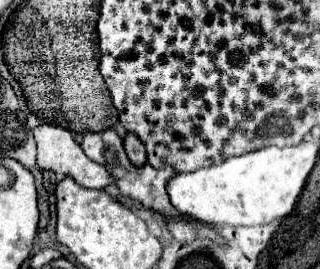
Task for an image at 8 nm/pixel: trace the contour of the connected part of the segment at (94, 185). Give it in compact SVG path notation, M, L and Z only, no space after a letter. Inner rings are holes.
M40 124L38 128L34 128L34 138L38 144L38 166L42 170L54 170L58 176L72 176L80 186L92 188L92 190L104 190L106 186L114 184L114 178L100 164L92 162L84 154L84 150L74 140L70 130L64 130L60 126L52 126L52 124Z

